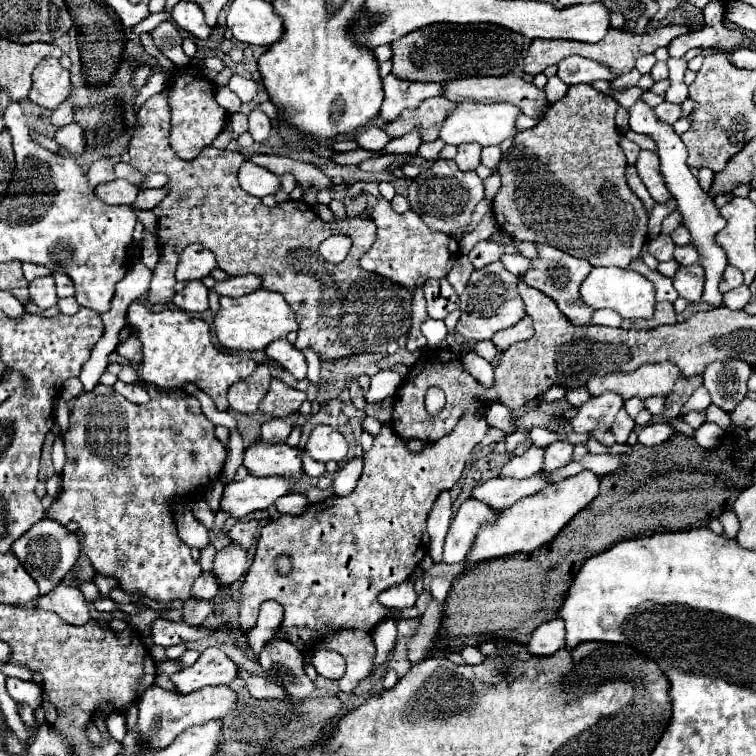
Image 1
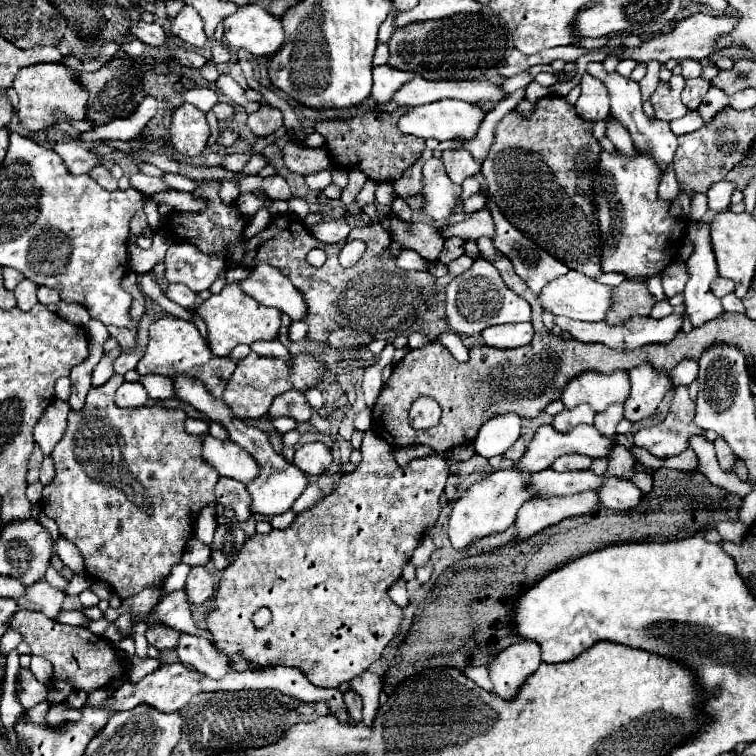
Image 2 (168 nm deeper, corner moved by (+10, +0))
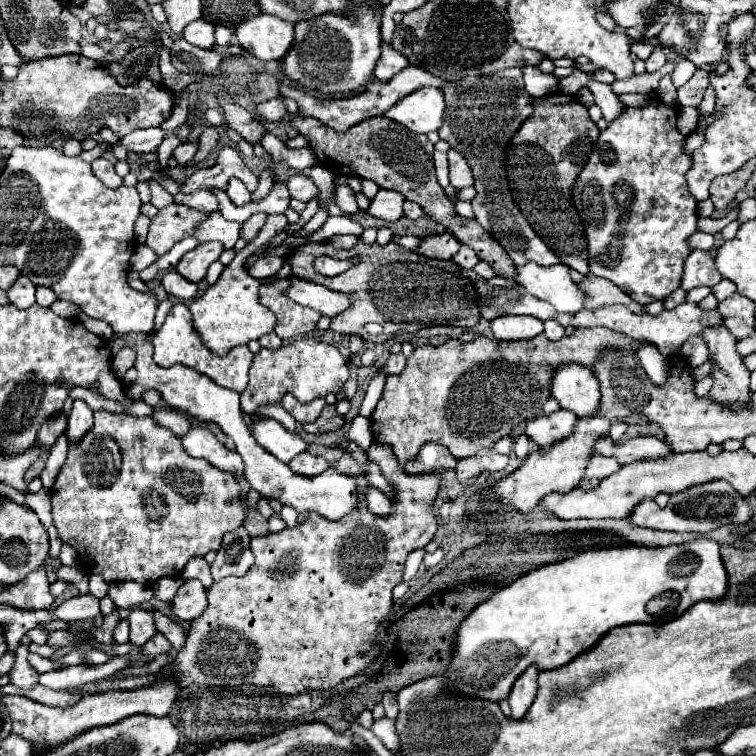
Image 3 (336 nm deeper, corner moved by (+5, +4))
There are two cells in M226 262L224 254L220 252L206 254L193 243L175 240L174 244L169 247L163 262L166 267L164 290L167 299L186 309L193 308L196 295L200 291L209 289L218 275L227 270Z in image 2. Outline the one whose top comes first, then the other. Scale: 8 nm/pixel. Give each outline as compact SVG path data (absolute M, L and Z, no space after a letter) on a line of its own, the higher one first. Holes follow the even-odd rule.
M175 240L166 253L164 283L182 283L199 294L211 287L222 272L225 272L224 254L206 254L193 243Z
M170 283L164 285L164 290L167 299L170 299L170 301L186 309L193 308L197 293L191 291L187 285Z

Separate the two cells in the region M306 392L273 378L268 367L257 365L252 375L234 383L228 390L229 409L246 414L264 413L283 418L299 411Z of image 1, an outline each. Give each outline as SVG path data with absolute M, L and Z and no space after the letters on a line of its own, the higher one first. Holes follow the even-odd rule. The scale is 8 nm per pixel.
M257 365L252 375L234 383L228 390L229 409L235 412L255 414L272 379L268 367Z
M273 378L258 405L257 412L267 413L273 418L283 418L289 413L299 411L306 397L306 392L290 387L280 378Z

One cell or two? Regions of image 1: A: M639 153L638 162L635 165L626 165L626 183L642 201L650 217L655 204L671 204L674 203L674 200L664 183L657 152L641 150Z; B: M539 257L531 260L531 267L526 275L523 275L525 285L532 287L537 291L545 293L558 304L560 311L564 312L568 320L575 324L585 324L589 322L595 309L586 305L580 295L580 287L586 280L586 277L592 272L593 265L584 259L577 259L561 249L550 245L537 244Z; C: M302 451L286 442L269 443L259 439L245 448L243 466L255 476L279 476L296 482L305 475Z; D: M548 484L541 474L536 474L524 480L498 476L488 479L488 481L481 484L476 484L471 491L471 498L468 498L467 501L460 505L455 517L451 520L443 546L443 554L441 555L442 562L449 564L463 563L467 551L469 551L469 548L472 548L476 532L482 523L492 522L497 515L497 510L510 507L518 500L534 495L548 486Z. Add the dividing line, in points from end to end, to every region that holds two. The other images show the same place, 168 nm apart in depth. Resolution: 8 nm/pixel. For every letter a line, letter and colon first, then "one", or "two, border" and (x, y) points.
A: two, border (635, 165), (639, 178), (650, 197), (656, 203)
B: one
C: one
D: two, border (471, 498), (476, 498), (496, 510)

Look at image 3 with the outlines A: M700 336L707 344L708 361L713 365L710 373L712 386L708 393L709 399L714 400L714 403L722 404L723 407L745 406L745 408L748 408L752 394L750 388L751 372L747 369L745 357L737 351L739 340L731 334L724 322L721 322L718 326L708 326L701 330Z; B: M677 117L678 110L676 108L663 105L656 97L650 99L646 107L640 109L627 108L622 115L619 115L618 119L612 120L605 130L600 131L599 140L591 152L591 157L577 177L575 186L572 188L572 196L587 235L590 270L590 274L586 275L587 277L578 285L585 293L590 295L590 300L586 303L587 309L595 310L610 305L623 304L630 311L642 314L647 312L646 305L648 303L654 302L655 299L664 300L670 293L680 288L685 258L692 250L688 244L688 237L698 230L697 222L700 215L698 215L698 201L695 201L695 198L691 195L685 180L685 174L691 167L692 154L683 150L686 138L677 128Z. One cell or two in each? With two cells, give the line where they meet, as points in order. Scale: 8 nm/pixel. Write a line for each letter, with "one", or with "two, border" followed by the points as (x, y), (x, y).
A: one
B: two, border (589, 274), (611, 280), (636, 302), (641, 302), (645, 305)

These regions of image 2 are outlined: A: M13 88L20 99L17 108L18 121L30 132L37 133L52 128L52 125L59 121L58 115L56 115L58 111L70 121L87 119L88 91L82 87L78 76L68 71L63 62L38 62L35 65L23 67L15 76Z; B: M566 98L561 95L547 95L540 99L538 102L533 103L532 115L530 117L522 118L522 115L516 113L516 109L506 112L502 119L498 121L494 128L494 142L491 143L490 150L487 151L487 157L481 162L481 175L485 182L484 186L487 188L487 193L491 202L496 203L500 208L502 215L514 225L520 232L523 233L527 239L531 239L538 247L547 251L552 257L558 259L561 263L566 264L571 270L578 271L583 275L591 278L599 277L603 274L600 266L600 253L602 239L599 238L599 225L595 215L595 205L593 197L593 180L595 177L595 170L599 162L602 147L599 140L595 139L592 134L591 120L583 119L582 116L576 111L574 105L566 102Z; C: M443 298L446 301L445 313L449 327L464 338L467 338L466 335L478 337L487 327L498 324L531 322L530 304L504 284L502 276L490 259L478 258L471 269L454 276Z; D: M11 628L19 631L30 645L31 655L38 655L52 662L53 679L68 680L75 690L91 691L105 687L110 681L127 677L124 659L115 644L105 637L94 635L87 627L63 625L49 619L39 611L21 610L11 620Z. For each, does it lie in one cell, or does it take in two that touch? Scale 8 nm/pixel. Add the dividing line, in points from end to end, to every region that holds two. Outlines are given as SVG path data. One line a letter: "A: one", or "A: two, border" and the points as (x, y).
A: one
B: one
C: one
D: one

